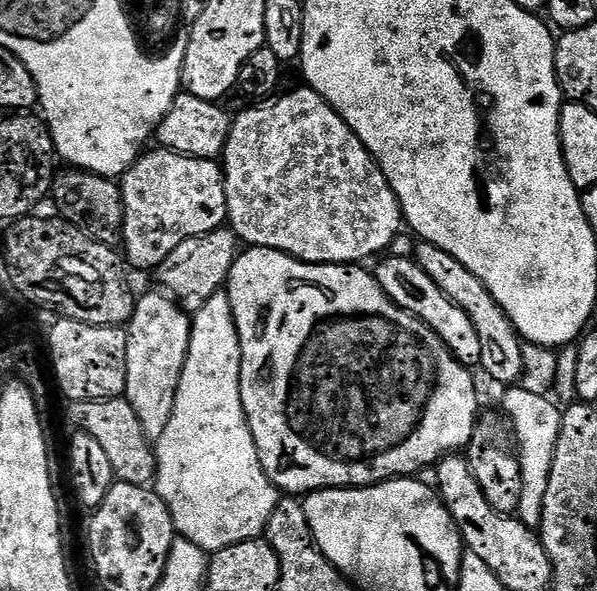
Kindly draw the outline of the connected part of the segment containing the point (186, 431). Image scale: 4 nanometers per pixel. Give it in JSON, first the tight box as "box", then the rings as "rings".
{"box":[154,292,278,551],"rings":[[[227,292],[215,293],[194,314],[191,325],[188,358],[174,399],[174,415],[170,415],[166,431],[154,445],[154,492],[166,503],[172,524],[183,540],[192,541],[205,551],[215,551],[259,538],[267,530],[270,515],[276,510],[278,490],[262,467],[258,447],[246,419],[242,392],[244,351],[240,347],[236,316],[232,314]]]}

